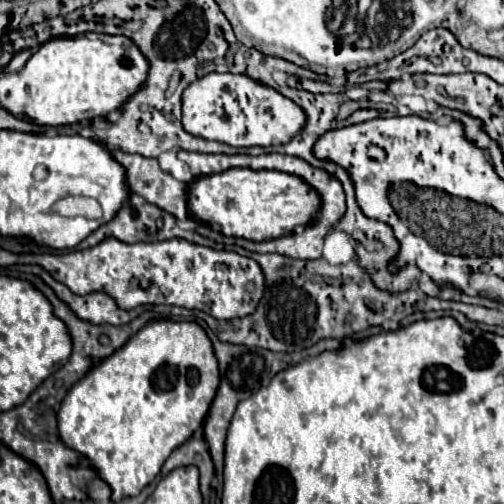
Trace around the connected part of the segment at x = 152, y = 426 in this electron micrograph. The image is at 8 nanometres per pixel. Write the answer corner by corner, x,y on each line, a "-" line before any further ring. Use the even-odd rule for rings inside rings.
152,321
144,325
122,349
100,365
92,367
62,401
58,411
58,431
66,447
76,449
90,459
112,491
114,503
136,497
160,473
168,455
182,445
196,427
202,425
208,407
218,391
218,359
206,331
194,321

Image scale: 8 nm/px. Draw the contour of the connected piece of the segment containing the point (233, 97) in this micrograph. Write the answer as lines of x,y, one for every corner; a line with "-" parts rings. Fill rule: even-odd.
208,73
182,93
182,125
188,133
232,147
268,147
290,143
306,124
306,114
294,101
246,75

